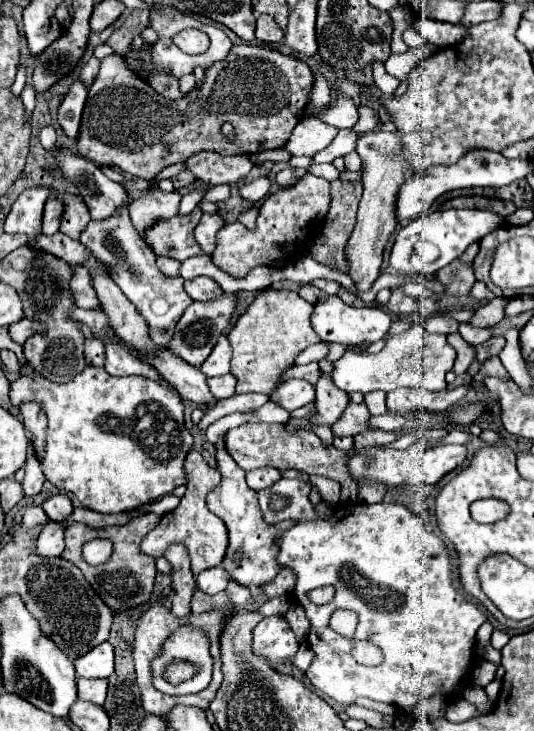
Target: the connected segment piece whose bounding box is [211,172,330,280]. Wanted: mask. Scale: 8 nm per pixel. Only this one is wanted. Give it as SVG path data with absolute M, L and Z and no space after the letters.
M304 174L294 186L268 194L262 202L256 228L244 228L240 222L226 224L216 234L216 248L212 262L234 278L244 278L256 266L286 268L286 246L302 246L312 240L314 226L324 222L330 208L330 182L314 174Z

